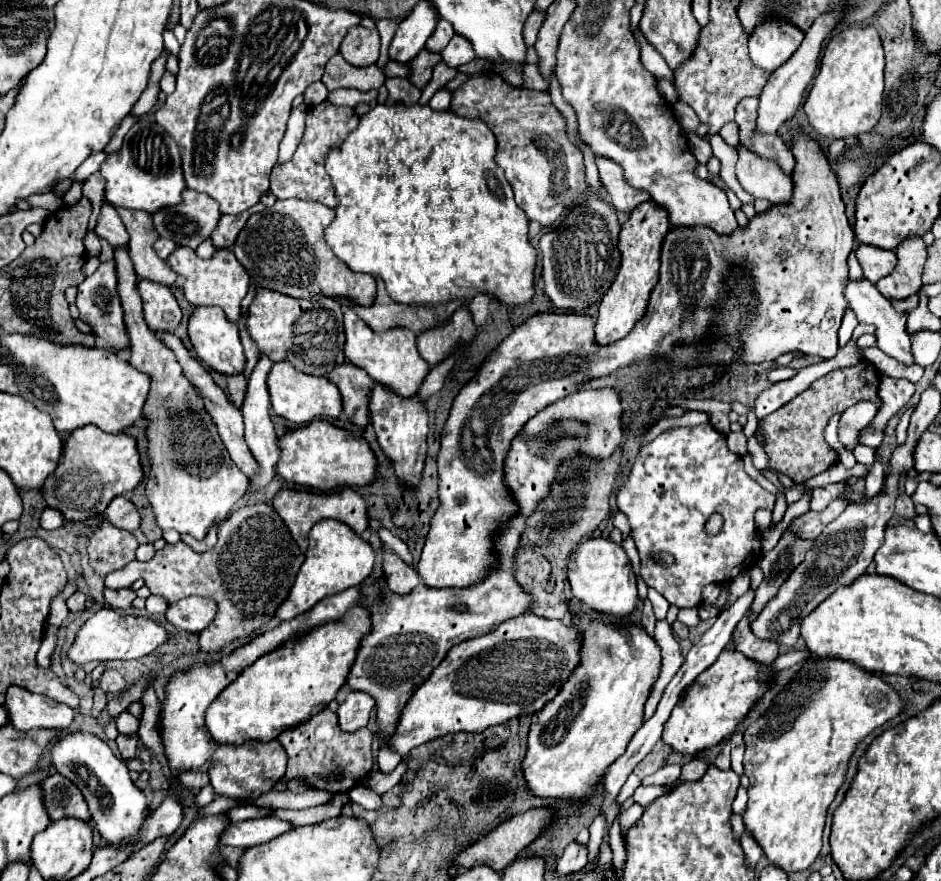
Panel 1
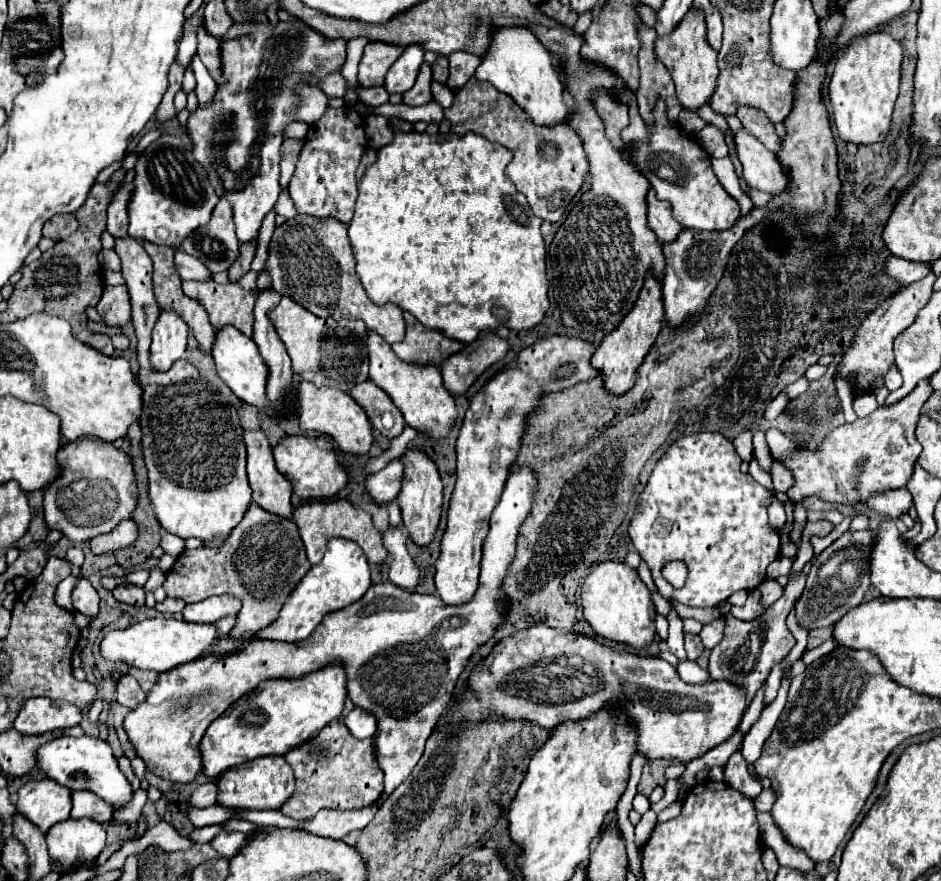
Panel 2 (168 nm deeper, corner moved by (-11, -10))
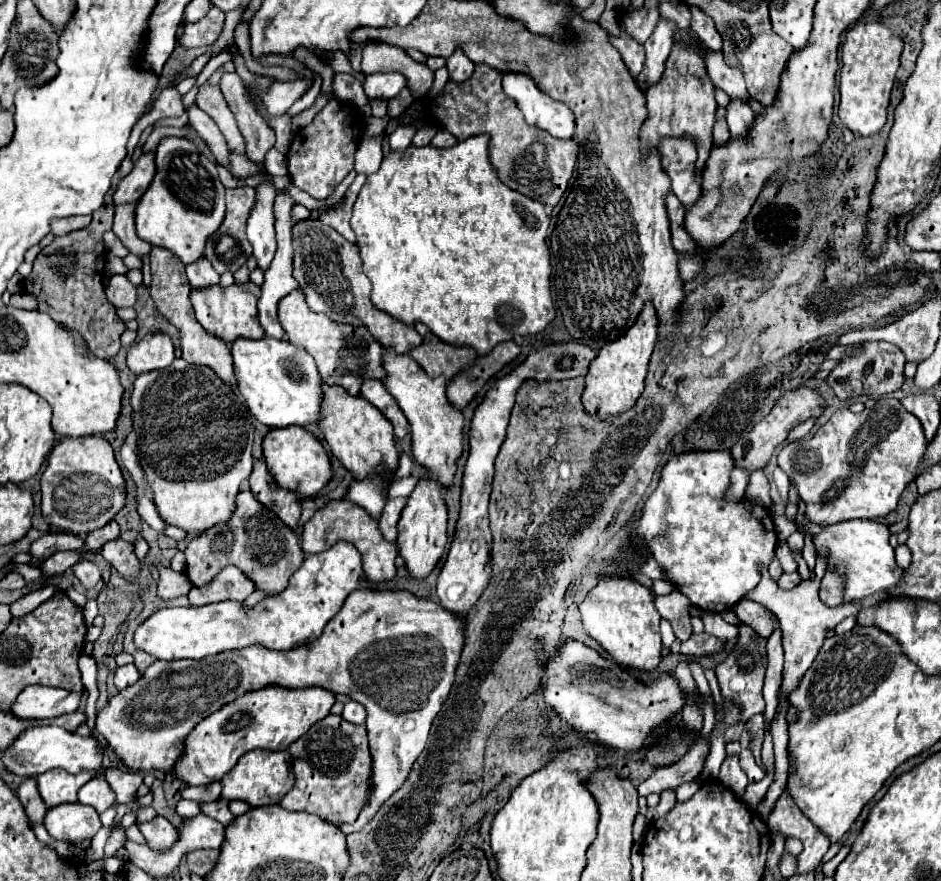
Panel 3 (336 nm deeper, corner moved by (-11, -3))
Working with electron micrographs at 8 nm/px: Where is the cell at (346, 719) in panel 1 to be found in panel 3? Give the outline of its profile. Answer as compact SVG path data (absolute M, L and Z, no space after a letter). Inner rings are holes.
M349 701L349 703L345 703L345 709L343 709L343 715L341 715L341 717L343 717L345 721L355 723L355 725L363 725L367 713L365 713L365 709L361 707L361 703Z

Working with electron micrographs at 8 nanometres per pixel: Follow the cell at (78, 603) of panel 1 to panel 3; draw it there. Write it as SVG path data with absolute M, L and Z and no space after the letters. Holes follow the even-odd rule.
M79 561L79 563L73 567L73 573L75 573L75 577L81 581L81 585L83 585L85 589L95 587L95 583L101 579L99 567L97 567L95 563L91 563L91 561Z

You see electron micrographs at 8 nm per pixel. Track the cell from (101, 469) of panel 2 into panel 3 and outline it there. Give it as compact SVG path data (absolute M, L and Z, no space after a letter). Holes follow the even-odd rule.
M67 437L61 443L57 443L51 449L51 455L47 459L47 469L41 475L41 511L43 519L55 529L73 533L73 535L87 535L103 525L107 525L115 513L123 507L125 503L125 479L121 475L121 469L115 461L113 447L103 439L103 437Z

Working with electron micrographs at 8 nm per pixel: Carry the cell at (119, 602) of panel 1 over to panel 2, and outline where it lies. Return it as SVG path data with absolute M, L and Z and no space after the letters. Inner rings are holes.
M117 586L113 590L113 596L115 600L123 602L123 604L131 604L131 606L145 606L145 592L143 588L137 588L137 586Z

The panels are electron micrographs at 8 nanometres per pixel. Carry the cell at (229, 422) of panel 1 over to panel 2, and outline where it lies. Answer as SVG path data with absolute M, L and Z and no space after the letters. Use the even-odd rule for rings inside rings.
M245 430L243 440L247 446L247 474L253 488L253 502L267 512L291 518L293 506L289 502L293 488L291 482L275 468L271 446L263 430Z

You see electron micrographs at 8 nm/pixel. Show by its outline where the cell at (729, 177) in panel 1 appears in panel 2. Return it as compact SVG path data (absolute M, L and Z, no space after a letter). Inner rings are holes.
M707 124L701 132L697 132L697 140L699 140L699 144L707 150L709 156L723 158L723 156L729 154L725 136L723 136L715 126L711 126L711 124Z

